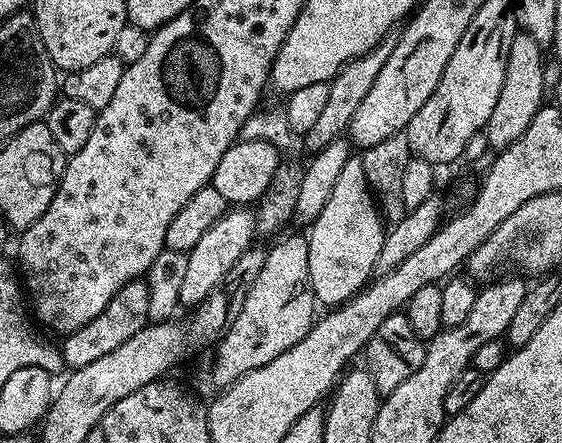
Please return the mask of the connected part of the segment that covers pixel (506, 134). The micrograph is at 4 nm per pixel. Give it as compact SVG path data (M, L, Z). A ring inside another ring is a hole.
M516 32L513 44L509 46L509 59L505 63L505 79L501 82L501 95L497 95L497 104L493 107L493 115L489 115L485 136L492 145L492 150L498 151L509 147L521 135L525 135L525 127L533 123L533 115L542 109L545 104L545 64L544 46L533 39L533 35Z

